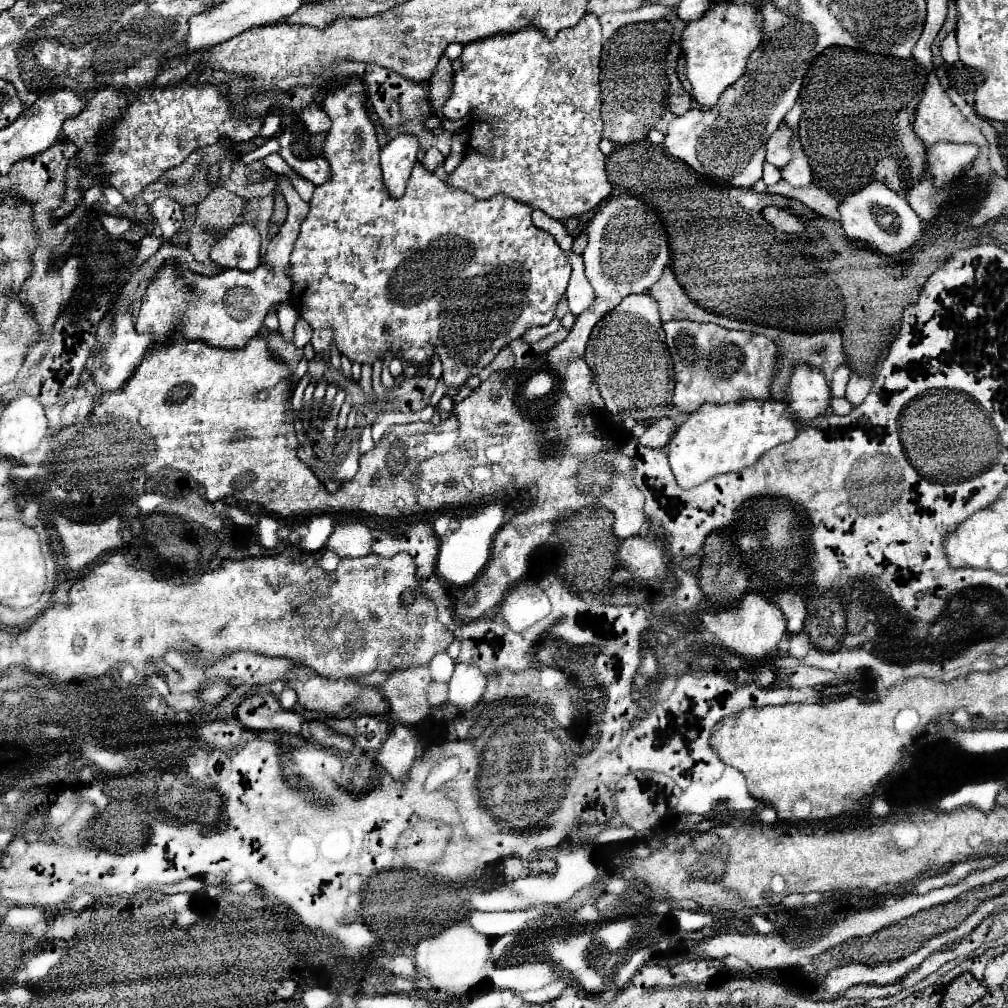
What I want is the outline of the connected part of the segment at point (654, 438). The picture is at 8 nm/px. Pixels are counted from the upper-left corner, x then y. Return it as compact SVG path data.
M662 418L662 420L654 422L652 426L648 426L646 432L638 438L638 442L642 446L648 446L648 448L664 448L670 442L672 430L674 430L672 420L670 418Z

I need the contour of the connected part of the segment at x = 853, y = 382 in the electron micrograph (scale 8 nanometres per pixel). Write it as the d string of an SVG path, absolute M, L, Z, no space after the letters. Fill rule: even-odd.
M850 374L850 380L848 380L848 390L846 390L846 400L852 404L852 406L858 406L870 392L872 388L872 374L864 374L864 376L858 376L858 374Z

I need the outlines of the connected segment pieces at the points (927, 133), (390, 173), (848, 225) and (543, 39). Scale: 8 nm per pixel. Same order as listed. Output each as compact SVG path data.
M928 74L928 84L924 90L924 96L918 104L916 110L916 122L914 122L914 130L920 136L920 140L926 146L932 146L940 140L948 140L948 142L956 142L956 144L978 144L980 146L980 156L982 156L982 146L984 146L984 134L970 124L962 112L952 104L952 100L948 98L948 94L942 90L936 74Z
M400 134L394 140L388 142L386 148L380 152L380 164L382 164L382 182L390 196L402 198L412 166L416 164L418 156L418 140L416 136Z
M872 182L856 194L844 196L844 200L840 202L840 216L842 228L848 238L870 244L878 252L908 252L924 236L924 224L918 214L910 208L906 198L898 192L888 190L880 182Z
M586 14L576 26L560 30L556 38L548 38L538 26L526 26L514 34L496 34L496 36L488 36L476 42L468 42L462 48L460 54L460 62L462 68L458 72L454 72L454 80L452 80L452 92L450 92L450 100L444 106L444 116L448 118L460 118L466 114L472 114L472 122L468 126L469 140L464 158L460 162L460 166L448 176L448 184L460 190L466 190L470 194L474 194L476 198L492 198L494 194L506 194L514 200L526 202L530 204L534 210L542 210L548 216L556 218L556 220L566 220L570 216L580 216L592 208L596 208L604 198L610 196L612 192L612 184L606 178L606 156L600 152L598 142L602 140L602 118L600 118L600 106L602 106L602 98L600 98L600 52L602 52L602 36L600 36L600 22L594 14Z

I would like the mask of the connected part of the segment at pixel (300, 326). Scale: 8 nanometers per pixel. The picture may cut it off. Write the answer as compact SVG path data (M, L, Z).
M298 318L298 322L296 322L296 332L294 332L294 346L296 346L296 348L304 348L304 346L310 342L310 338L312 338L310 326L308 326L302 318Z

